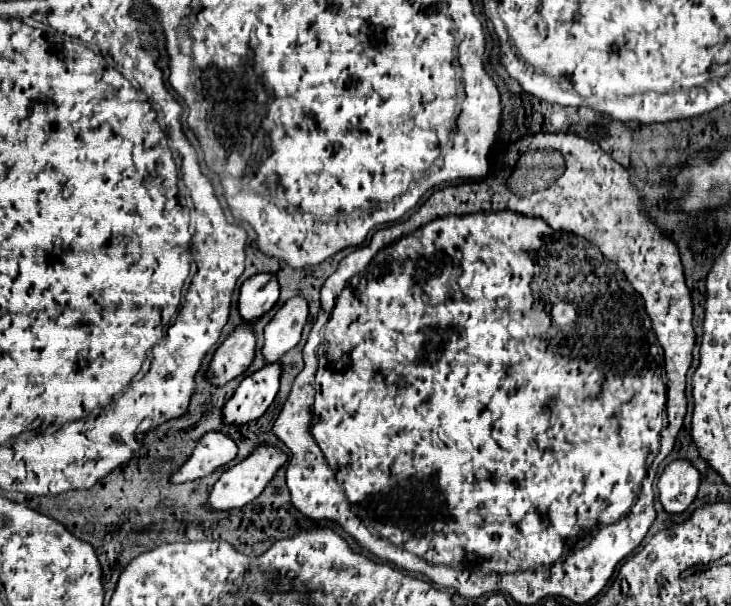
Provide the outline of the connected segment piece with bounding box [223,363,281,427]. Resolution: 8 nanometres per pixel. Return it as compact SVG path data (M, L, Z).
M273 363L245 377L233 397L223 405L223 423L243 427L259 419L279 391L279 375L281 367Z

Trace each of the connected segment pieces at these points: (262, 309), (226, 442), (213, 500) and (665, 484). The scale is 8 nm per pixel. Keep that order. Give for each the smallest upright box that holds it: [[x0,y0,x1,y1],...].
[[239,273,279,323],[169,431,237,483],[203,445,287,511],[657,461,699,515]]

